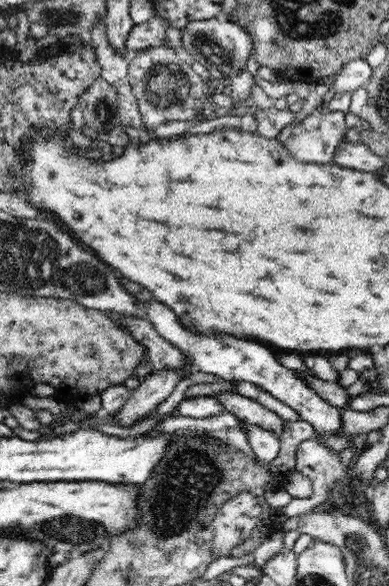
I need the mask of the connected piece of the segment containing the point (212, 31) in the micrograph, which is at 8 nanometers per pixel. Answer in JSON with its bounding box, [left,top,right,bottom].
[182,17,256,79]

